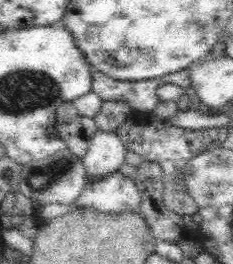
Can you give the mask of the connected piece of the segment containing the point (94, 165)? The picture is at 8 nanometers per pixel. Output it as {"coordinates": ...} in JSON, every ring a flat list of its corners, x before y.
{"coordinates":[[98,129,88,143,88,150,85,152,82,158,85,169,87,170,86,180,92,180,98,178,105,172,117,172,120,166,124,163,125,146,121,142,121,138,116,131,104,131]]}

